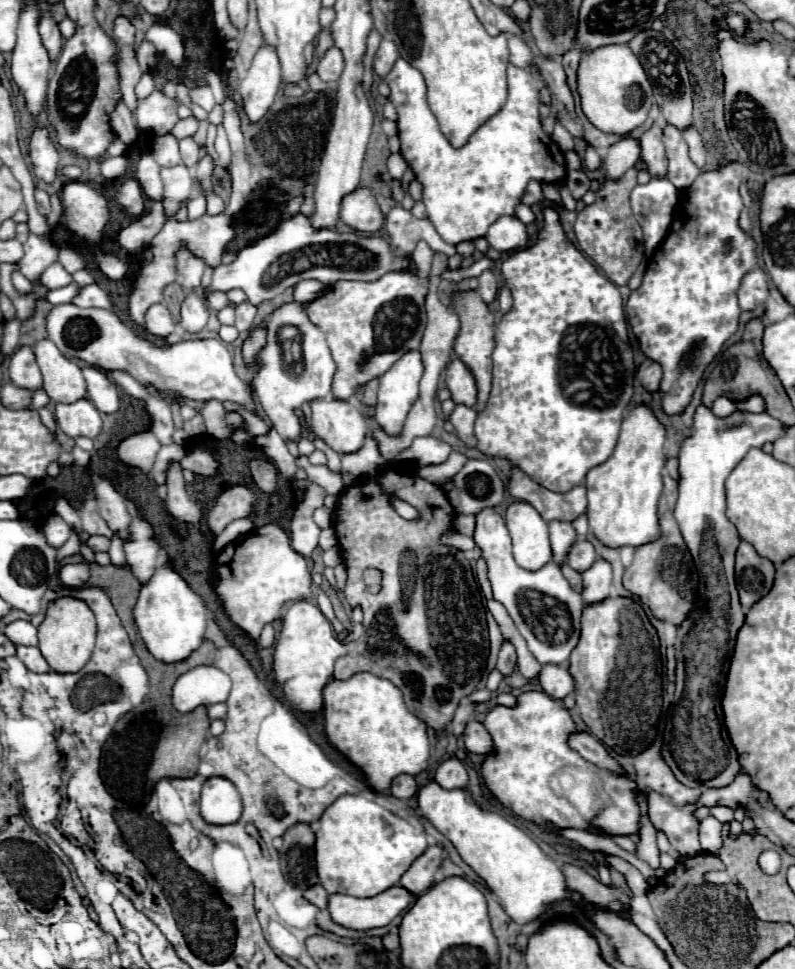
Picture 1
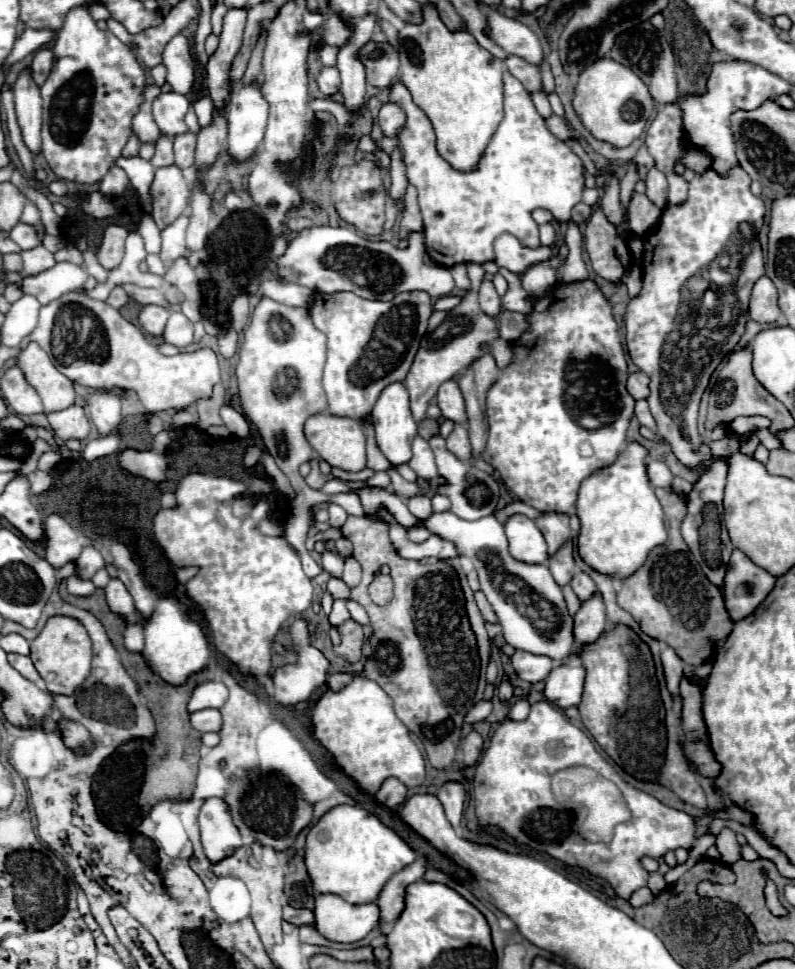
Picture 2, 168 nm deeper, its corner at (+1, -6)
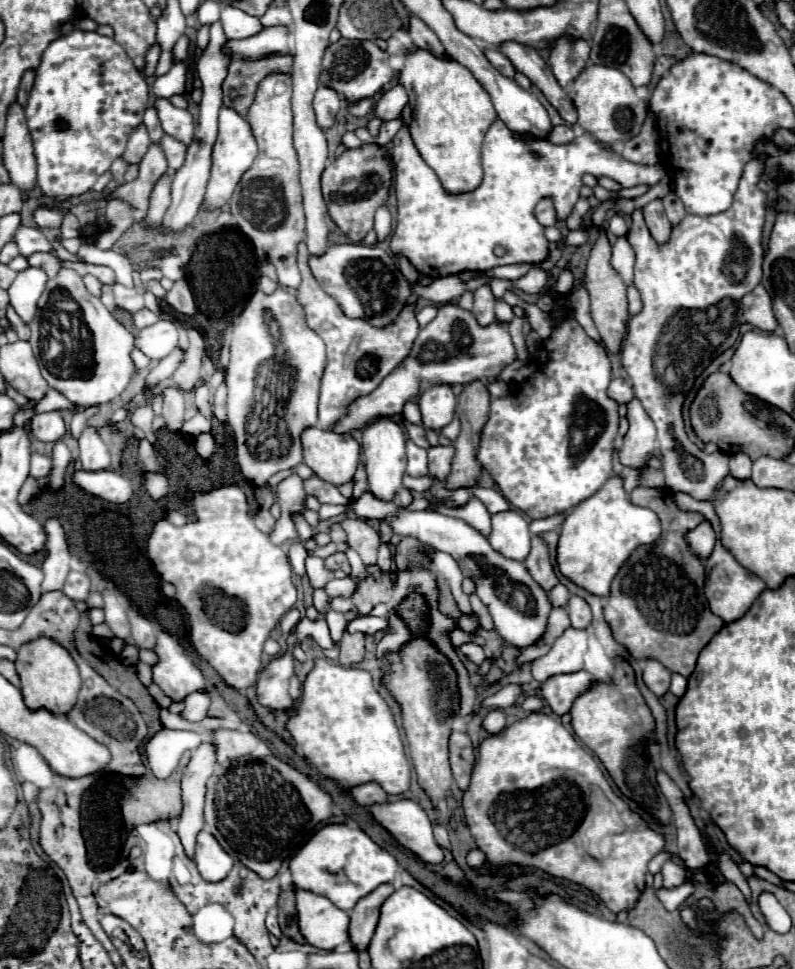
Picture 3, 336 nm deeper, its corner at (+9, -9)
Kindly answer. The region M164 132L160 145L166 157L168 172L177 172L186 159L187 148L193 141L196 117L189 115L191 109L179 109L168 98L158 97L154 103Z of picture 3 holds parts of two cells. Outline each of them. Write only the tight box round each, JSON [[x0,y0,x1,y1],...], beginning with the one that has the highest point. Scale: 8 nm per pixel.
[[154,97,196,147],[160,134,188,172]]

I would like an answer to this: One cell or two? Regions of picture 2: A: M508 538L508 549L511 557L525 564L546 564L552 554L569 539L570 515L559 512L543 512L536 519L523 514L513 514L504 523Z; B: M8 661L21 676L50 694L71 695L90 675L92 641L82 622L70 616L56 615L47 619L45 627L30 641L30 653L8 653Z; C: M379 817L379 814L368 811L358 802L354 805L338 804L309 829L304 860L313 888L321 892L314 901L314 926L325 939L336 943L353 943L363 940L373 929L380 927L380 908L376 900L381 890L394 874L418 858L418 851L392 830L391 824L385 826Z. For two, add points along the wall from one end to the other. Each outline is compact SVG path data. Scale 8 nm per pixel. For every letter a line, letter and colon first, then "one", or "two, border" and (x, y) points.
A: two, border (534, 519), (534, 524), (545, 540), (549, 556)
B: two, border (28, 654), (32, 664), (44, 681), (46, 690)
C: two, border (321, 894), (336, 893), (351, 903), (375, 902)

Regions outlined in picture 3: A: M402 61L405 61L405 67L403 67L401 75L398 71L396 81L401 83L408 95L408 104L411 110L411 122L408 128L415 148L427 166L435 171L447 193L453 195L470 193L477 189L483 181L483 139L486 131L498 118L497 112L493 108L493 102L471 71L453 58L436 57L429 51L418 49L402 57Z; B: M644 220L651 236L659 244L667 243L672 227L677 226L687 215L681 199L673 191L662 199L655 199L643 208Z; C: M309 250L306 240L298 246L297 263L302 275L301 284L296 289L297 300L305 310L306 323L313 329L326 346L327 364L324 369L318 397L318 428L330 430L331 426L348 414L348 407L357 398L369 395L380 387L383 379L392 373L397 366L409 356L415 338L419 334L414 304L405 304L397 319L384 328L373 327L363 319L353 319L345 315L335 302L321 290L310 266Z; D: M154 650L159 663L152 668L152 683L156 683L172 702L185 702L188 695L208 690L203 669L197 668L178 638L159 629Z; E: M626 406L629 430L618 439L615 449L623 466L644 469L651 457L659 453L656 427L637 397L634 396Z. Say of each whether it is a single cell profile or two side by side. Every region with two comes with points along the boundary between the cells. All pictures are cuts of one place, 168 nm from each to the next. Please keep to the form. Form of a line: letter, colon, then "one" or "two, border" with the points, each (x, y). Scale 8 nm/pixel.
A: one
B: two, border (662, 199), (662, 207), (672, 226)
C: one
D: one
E: one

